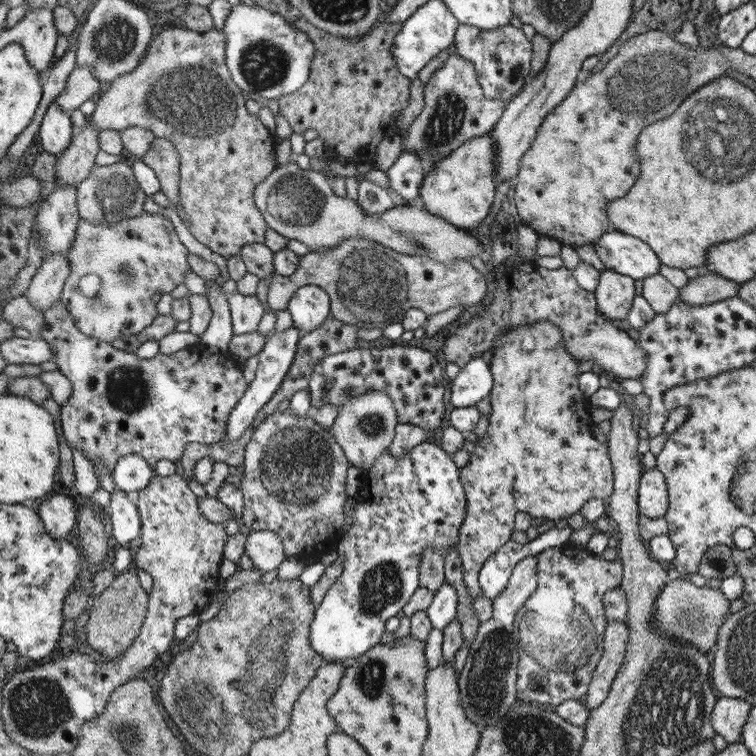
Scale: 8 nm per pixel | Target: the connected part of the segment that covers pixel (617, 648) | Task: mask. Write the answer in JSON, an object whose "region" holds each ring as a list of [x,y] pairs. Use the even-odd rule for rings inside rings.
{"region":[[[607,622],[601,660],[589,680],[589,688],[585,692],[585,706],[589,710],[597,710],[609,696],[613,680],[625,662],[629,642],[629,628],[625,622]]]}

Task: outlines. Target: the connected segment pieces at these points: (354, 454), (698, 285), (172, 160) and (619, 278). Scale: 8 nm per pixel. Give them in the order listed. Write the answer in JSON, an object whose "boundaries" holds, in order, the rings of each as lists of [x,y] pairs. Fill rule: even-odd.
{"boundaries":[[[[371,390],[341,404],[329,432],[343,448],[349,466],[355,466],[357,470],[367,470],[379,458],[379,454],[383,454],[391,446],[397,424],[399,424],[399,414],[397,406],[393,406],[393,398],[389,398],[389,394]]],[[[715,270],[701,272],[697,278],[689,280],[685,288],[679,290],[679,296],[689,304],[711,304],[727,298],[735,298],[741,284],[721,276]]],[[[155,138],[151,148],[147,150],[147,154],[141,160],[149,168],[153,168],[153,172],[161,184],[161,192],[167,194],[167,198],[171,200],[171,208],[173,208],[177,204],[175,200],[179,200],[179,154],[177,154],[177,148],[173,146],[173,142]]],[[[605,268],[599,276],[599,284],[595,290],[595,298],[597,304],[601,306],[601,314],[609,316],[609,320],[613,322],[625,322],[631,308],[631,298],[635,296],[633,284],[635,278]]]]}

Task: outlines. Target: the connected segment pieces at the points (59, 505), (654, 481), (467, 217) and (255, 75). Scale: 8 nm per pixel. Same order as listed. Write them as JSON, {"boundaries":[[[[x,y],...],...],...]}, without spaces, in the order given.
{"boundaries":[[[[55,494],[47,500],[41,500],[35,506],[35,512],[39,514],[39,518],[45,526],[45,532],[53,540],[65,540],[75,524],[73,502],[61,494]]],[[[655,468],[647,470],[641,476],[641,490],[637,496],[637,504],[641,504],[641,514],[655,520],[655,518],[663,518],[663,514],[667,514],[667,482],[663,482],[661,472],[657,472]]],[[[491,132],[475,136],[437,162],[431,170],[425,170],[425,178],[419,190],[425,208],[431,216],[447,220],[447,224],[459,230],[475,228],[491,208],[491,200],[497,186],[497,140]]],[[[233,6],[225,18],[223,32],[227,36],[225,64],[233,82],[249,96],[257,94],[265,100],[279,100],[301,88],[309,78],[309,66],[315,56],[315,46],[305,32],[287,24],[279,14],[259,6]]]]}

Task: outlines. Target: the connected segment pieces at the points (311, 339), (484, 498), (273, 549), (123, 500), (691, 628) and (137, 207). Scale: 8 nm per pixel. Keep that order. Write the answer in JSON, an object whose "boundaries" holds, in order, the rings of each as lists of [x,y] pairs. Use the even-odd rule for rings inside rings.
{"boundaries":[[[[329,316],[329,320],[325,320],[325,324],[321,324],[319,328],[315,328],[315,330],[309,332],[309,334],[303,334],[301,342],[297,344],[297,356],[293,358],[291,368],[287,370],[287,374],[285,374],[281,386],[279,386],[277,392],[271,396],[271,400],[269,400],[269,402],[257,412],[253,424],[251,424],[251,426],[249,426],[249,428],[247,428],[237,440],[229,440],[229,442],[227,442],[227,440],[219,440],[217,444],[197,444],[197,442],[189,444],[189,446],[183,450],[183,456],[181,456],[181,460],[179,460],[181,476],[183,476],[185,480],[193,480],[193,482],[195,482],[195,466],[197,466],[199,460],[209,460],[209,462],[213,462],[213,464],[215,464],[215,462],[223,462],[223,464],[227,464],[229,468],[231,468],[231,466],[235,468],[235,466],[243,464],[243,458],[245,458],[245,446],[247,446],[247,442],[251,440],[255,428],[257,428],[265,418],[269,418],[281,402],[291,400],[291,396],[295,396],[299,390],[309,390],[309,378],[311,378],[311,374],[313,374],[317,362],[323,360],[323,356],[333,356],[333,354],[341,354],[341,352],[357,350],[357,340],[359,340],[359,338],[357,338],[357,332],[359,332],[357,326],[343,324],[343,322],[335,320],[333,316]]],[[[539,322],[535,326],[527,326],[527,328],[517,328],[517,330],[513,330],[511,334],[507,334],[501,340],[501,346],[497,346],[487,360],[489,360],[489,370],[491,370],[491,376],[493,376],[493,388],[489,392],[489,402],[491,402],[489,426],[487,426],[485,436],[481,440],[477,438],[475,448],[471,452],[471,462],[465,468],[461,468],[463,486],[465,486],[465,494],[467,494],[469,506],[467,506],[465,522],[463,522],[461,530],[459,530],[457,552],[459,552],[461,564],[463,564],[463,584],[465,584],[465,590],[467,590],[467,596],[469,596],[469,604],[473,604],[473,600],[481,594],[479,572],[481,572],[485,560],[489,560],[489,556],[493,556],[493,552],[497,552],[497,548],[501,548],[503,544],[507,544],[511,540],[511,532],[515,530],[515,516],[517,516],[517,512],[527,512],[531,518],[543,518],[545,516],[547,520],[557,522],[557,520],[563,520],[565,516],[577,514],[589,500],[603,500],[603,498],[607,498],[607,496],[613,494],[613,464],[609,464],[609,448],[603,446],[601,442],[593,440],[593,436],[589,432],[587,398],[579,392],[579,388],[577,388],[577,378],[579,376],[575,376],[579,364],[575,364],[565,354],[563,346],[561,346],[561,336],[559,336],[557,328],[551,326],[551,324],[545,324],[545,322]]],[[[269,530],[251,532],[247,536],[245,554],[251,558],[253,568],[263,570],[263,572],[277,570],[277,566],[283,560],[287,560],[281,536],[277,532],[269,532]]],[[[111,492],[111,504],[107,506],[109,512],[109,524],[111,524],[111,536],[117,542],[117,546],[125,546],[135,540],[141,534],[141,520],[139,510],[127,500],[125,492]]],[[[675,580],[669,582],[661,594],[655,600],[655,618],[659,622],[659,630],[665,630],[669,636],[683,638],[697,646],[699,650],[711,654],[717,642],[717,632],[719,626],[725,622],[725,612],[727,612],[729,602],[721,596],[719,590],[707,588],[707,586],[693,586],[685,580]]],[[[119,158],[119,162],[115,162],[111,166],[93,166],[89,176],[85,180],[81,180],[81,184],[75,188],[77,188],[79,216],[87,218],[87,220],[117,222],[121,218],[137,218],[145,212],[143,204],[149,198],[141,190],[137,178],[133,176],[131,162],[125,162],[125,158]]]]}

